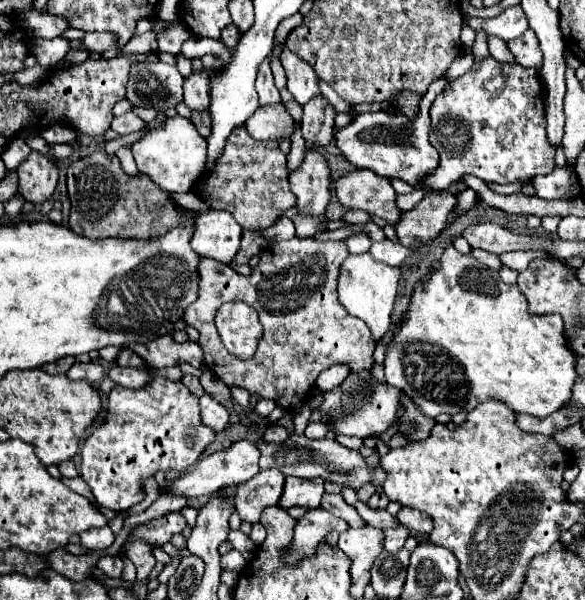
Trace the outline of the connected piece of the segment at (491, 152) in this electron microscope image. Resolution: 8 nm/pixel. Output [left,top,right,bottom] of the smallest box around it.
[396,57,556,212]

